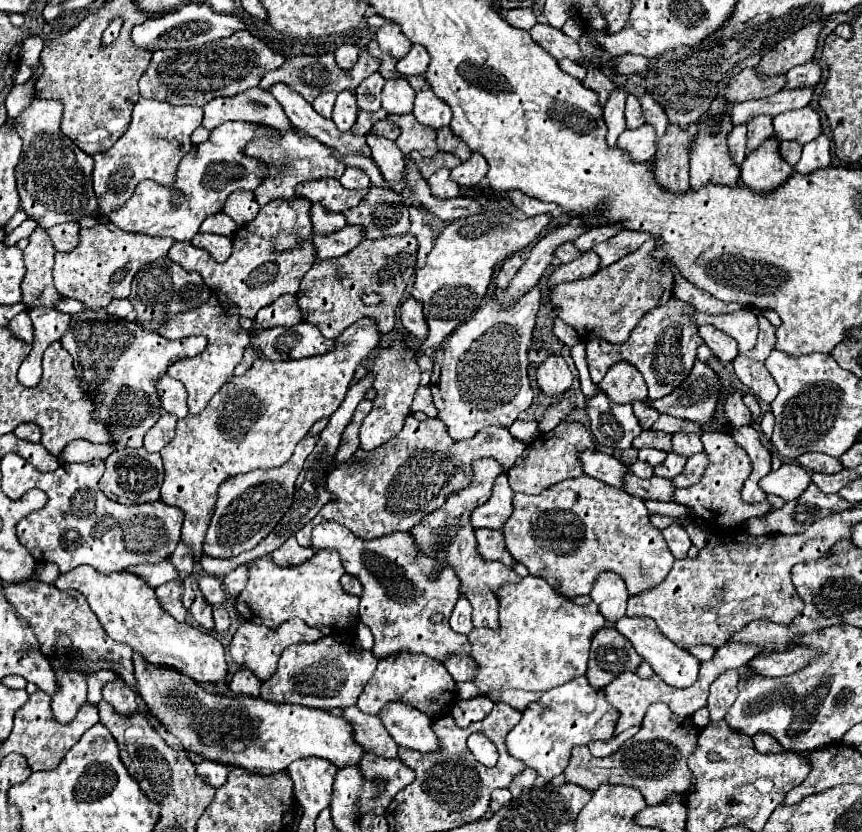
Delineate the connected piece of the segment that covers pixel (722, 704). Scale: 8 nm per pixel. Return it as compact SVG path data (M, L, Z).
M725 670L723 674L717 676L717 680L711 684L711 694L709 694L709 714L711 720L723 720L727 708L735 702L737 696L737 682L739 682L739 672L737 670Z

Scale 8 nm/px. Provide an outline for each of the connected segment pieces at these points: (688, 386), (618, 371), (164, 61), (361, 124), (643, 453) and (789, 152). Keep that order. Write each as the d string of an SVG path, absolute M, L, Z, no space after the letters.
M697 360L687 380L683 380L683 384L675 388L675 392L659 400L649 400L647 404L659 414L669 414L697 424L709 424L713 422L717 400L719 378L705 362Z
M623 362L611 366L599 388L615 404L633 404L637 400L647 400L647 386L643 376L635 366L627 366Z
M237 32L235 36L231 36L227 40L207 42L199 48L155 50L147 72L139 80L139 94L143 98L153 98L153 100L171 100L171 104L175 104L175 106L191 104L191 106L203 108L209 100L213 100L217 96L235 96L239 92L245 92L247 88L255 88L267 72L277 70L283 62L285 62L285 56L281 52L271 50L259 36L255 36L251 32Z
M383 108L377 110L377 112L365 112L365 110L361 110L361 112L359 112L359 118L357 118L357 122L355 122L353 132L359 134L359 136L363 136L363 134L367 134L367 132L371 130L371 126L373 126L377 120L381 120L381 118L385 118L385 116L387 116L387 112L385 112Z
M639 450L639 460L647 462L651 466L661 464L665 460L665 456L667 456L667 452L663 452L663 450Z
M785 142L785 144L781 144L781 156L791 164L791 166L795 166L797 162L799 162L799 158L801 158L801 144L797 144L797 142Z

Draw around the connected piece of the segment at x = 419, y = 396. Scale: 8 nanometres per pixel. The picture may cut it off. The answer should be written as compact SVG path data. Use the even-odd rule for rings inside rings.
M419 386L419 388L417 388L411 410L413 410L413 412L423 412L423 414L427 414L429 418L435 418L435 406L433 406L433 400L431 400L431 390L429 390L429 386Z

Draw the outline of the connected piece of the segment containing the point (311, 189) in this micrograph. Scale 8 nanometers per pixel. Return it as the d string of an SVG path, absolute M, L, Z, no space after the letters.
M319 178L297 184L297 196L307 198L309 202L321 202L327 210L343 212L357 206L367 190L347 190L339 184L337 178Z

